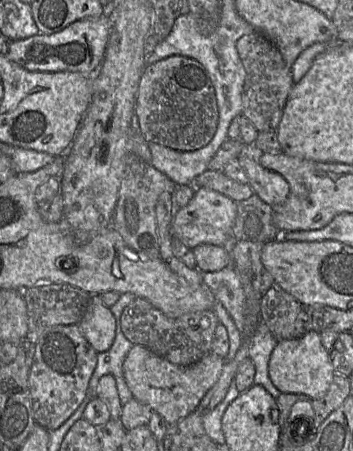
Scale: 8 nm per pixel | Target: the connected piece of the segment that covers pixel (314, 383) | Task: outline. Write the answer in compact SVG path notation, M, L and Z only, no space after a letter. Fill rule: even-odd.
M308 331L297 339L278 340L269 359L268 372L270 380L281 393L303 394L312 399L325 396L336 373L330 352L324 348L320 333L315 331Z

